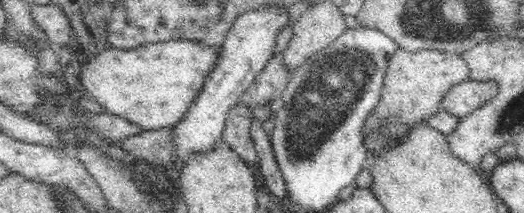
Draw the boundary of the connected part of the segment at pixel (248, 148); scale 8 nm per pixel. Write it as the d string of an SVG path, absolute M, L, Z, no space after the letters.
M241 102L233 105L227 117L222 139L234 147L243 161L260 165L260 157L254 149L254 137L251 133L253 125L260 121L257 121L252 111L247 104Z

